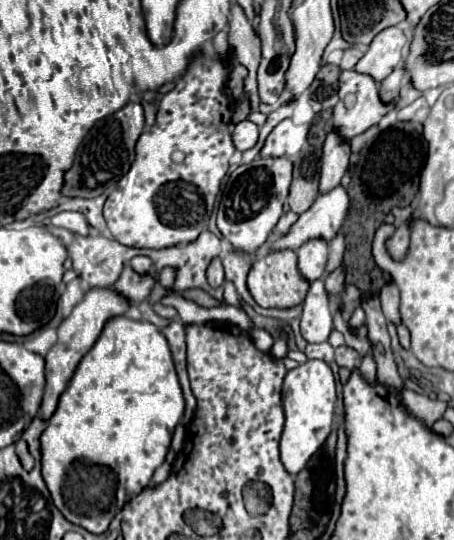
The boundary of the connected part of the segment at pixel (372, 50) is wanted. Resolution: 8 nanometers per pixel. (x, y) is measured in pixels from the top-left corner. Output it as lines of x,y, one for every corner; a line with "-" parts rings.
396,26
382,30
372,42
368,52
354,66
356,72
372,76
378,84
402,62
402,50
408,44
404,32

